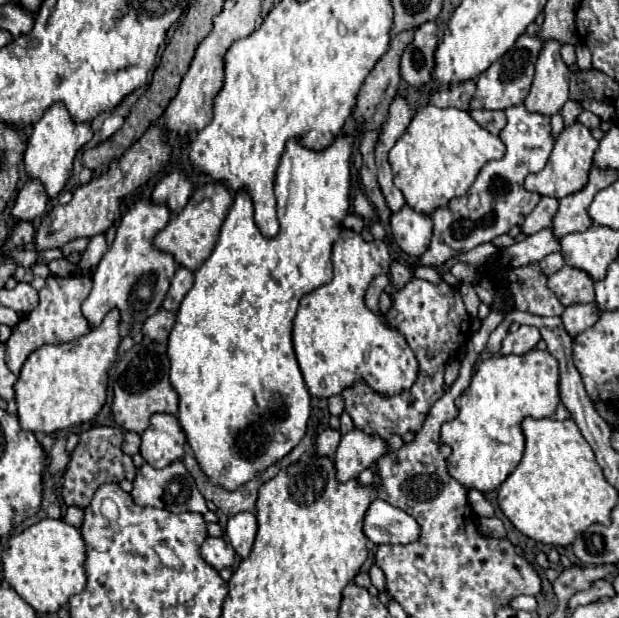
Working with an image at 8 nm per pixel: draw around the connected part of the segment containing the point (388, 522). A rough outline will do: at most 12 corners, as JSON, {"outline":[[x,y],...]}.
{"outline":[[376,498],[364,518],[374,544],[408,544],[420,526]]}

